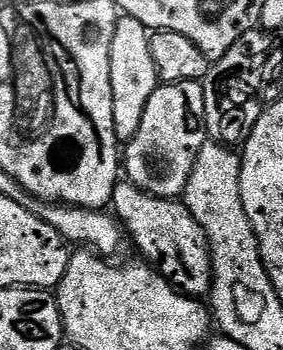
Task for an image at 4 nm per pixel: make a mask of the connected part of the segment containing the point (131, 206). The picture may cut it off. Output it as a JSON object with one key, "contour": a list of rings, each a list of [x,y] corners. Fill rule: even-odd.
{"contour":[[[121,180],[115,186],[110,209],[124,231],[135,237],[140,252],[148,258],[144,259],[170,286],[191,298],[202,299],[210,295],[213,264],[209,240],[205,228],[197,224],[186,204],[173,198],[153,196],[137,188],[130,180]]]}

